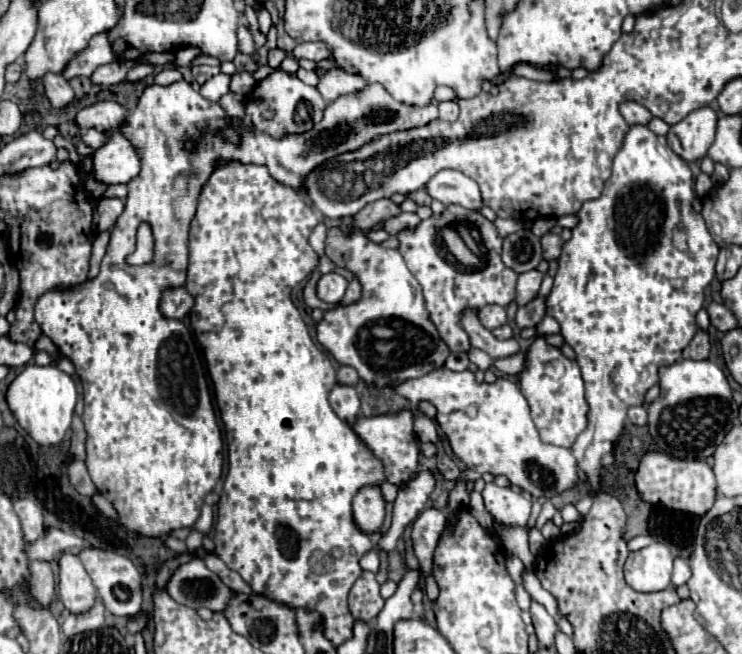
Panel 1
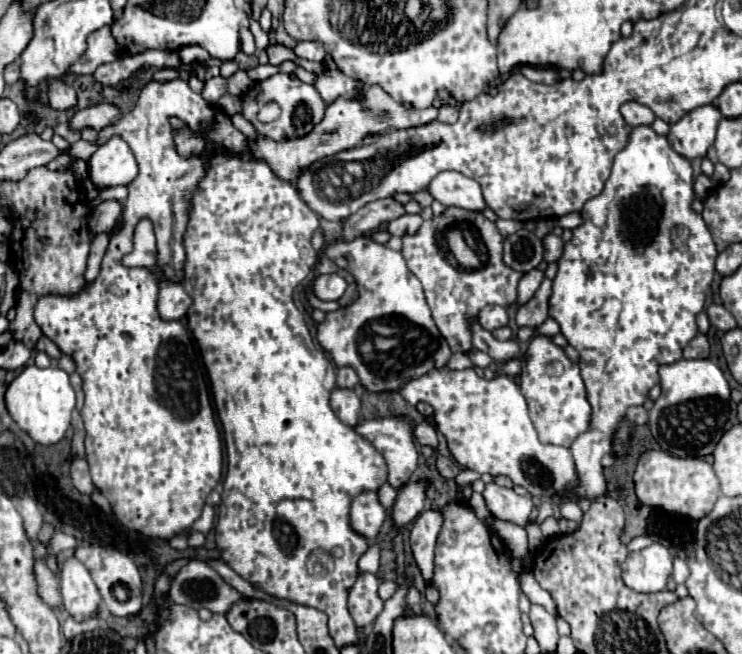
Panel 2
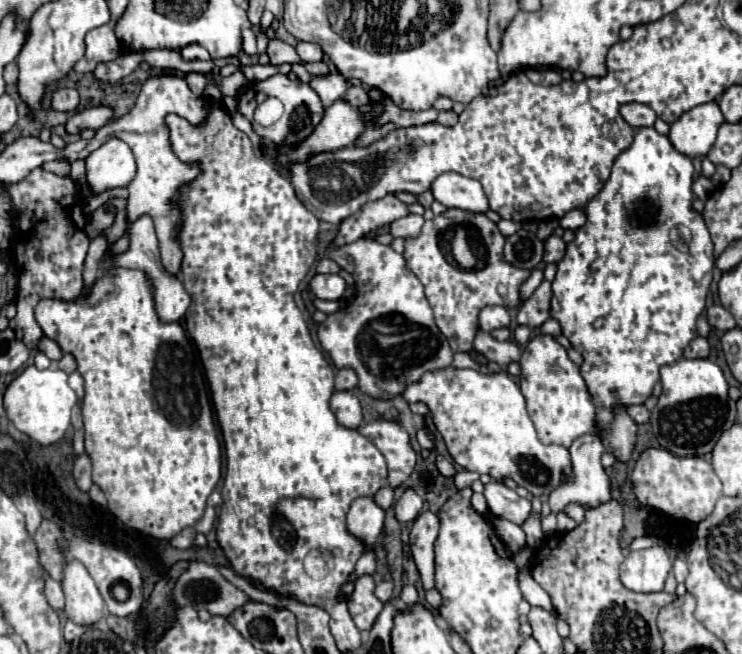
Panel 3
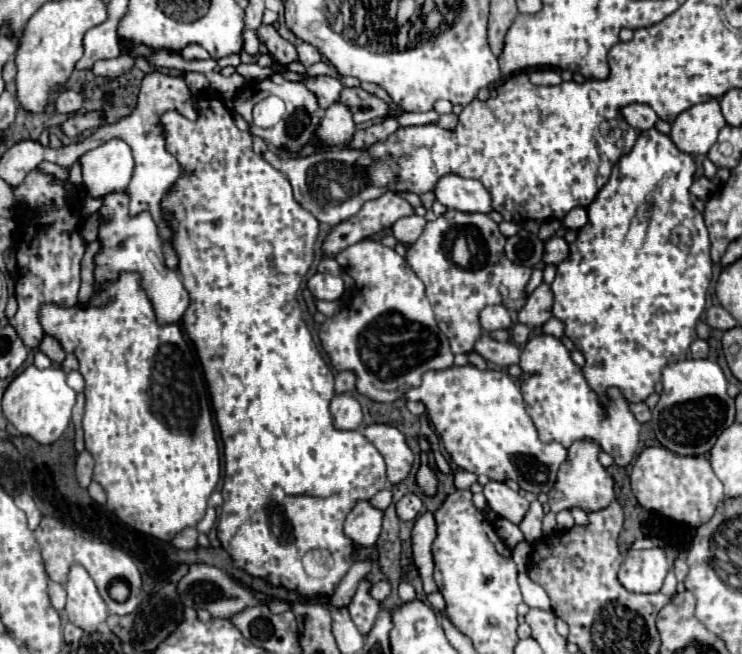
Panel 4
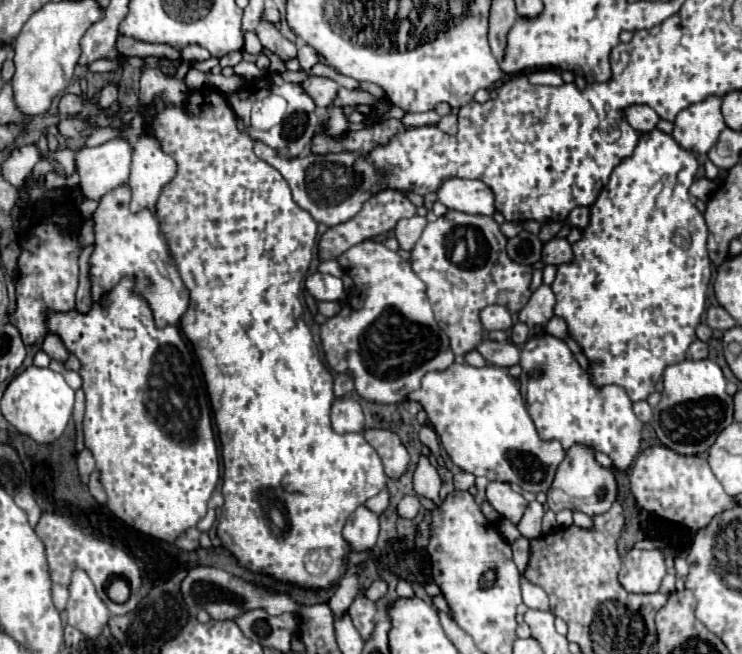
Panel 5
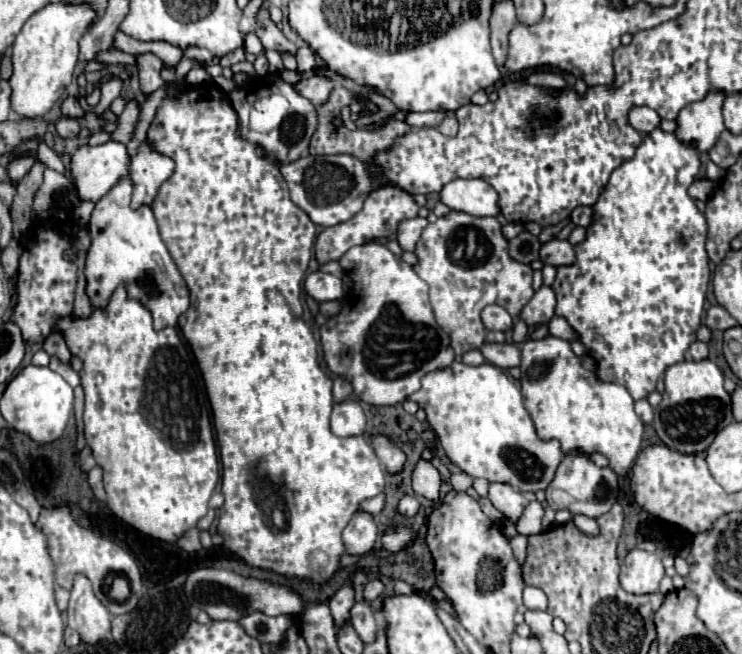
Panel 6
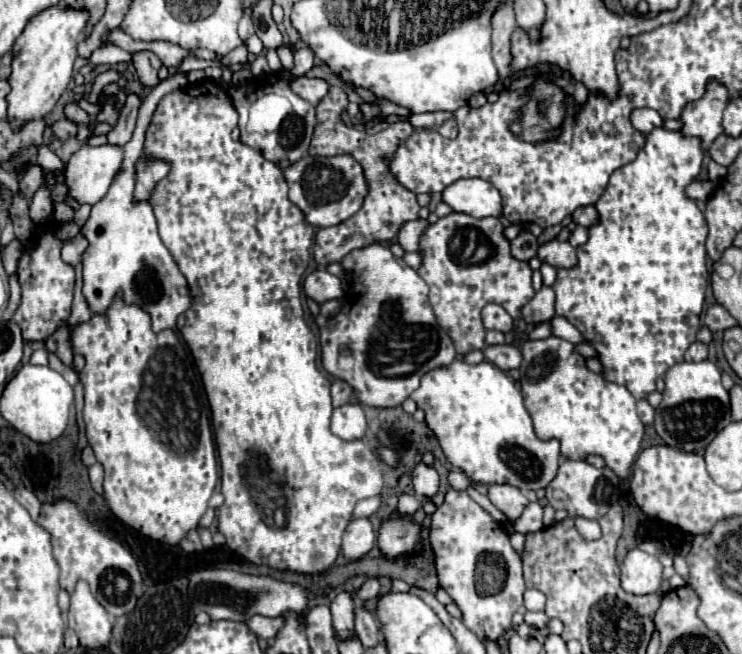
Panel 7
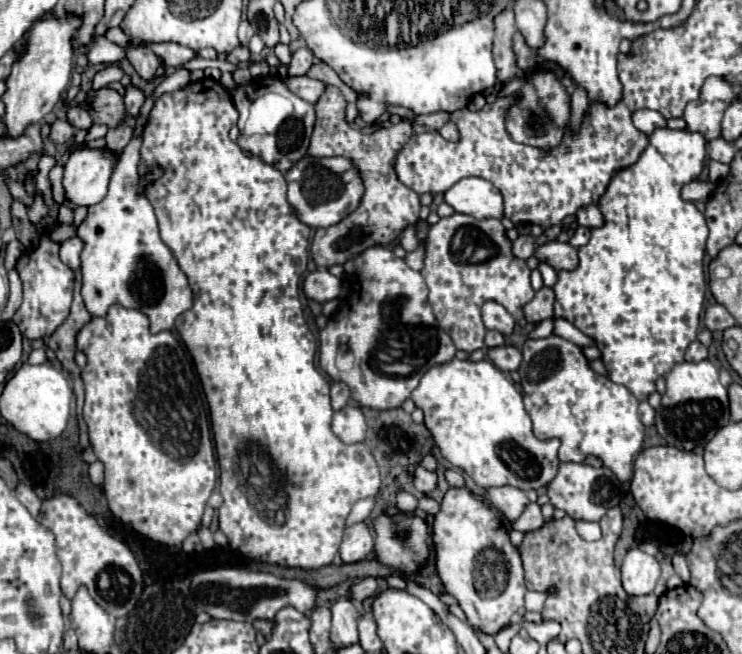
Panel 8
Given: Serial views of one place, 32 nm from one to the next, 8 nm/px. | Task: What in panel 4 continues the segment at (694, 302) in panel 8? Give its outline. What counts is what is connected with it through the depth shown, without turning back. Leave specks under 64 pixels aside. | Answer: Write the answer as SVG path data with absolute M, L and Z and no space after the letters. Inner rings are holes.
M656 128L640 132L640 136L638 136L638 140L636 140L636 144L632 148L632 152L620 158L620 162L614 166L612 174L610 174L608 184L598 192L596 200L588 206L588 224L578 230L576 242L570 244L570 258L564 260L562 264L558 264L558 274L556 274L556 280L552 282L552 292L554 292L554 308L552 308L552 314L558 320L564 322L566 336L584 354L584 358L586 358L584 376L586 376L588 384L592 386L592 390L598 392L600 396L604 396L606 388L618 386L624 392L624 396L628 398L628 402L644 402L654 392L654 386L660 380L662 368L666 364L684 360L686 358L686 348L692 344L692 330L696 330L696 322L700 320L700 316L704 312L704 306L706 306L706 290L708 290L708 284L712 280L712 260L710 260L708 230L706 230L706 224L704 224L702 214L694 208L694 204L690 200L690 186L692 186L692 180L694 180L694 172L696 172L694 156L678 150L676 144L670 140L670 136L658 132ZM678 226L682 226L684 230L690 232L690 240L686 242L686 250L674 244L674 232L676 232Z

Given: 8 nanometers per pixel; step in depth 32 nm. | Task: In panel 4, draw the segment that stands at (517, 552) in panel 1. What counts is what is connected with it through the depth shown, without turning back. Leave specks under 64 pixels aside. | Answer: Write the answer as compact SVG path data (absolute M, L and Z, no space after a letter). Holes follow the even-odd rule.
M498 518L498 520L496 520L496 530L498 530L500 538L502 538L510 548L514 548L520 540L524 540L524 534L520 532L520 528L518 528L516 524L512 524L510 520L506 520L506 518Z

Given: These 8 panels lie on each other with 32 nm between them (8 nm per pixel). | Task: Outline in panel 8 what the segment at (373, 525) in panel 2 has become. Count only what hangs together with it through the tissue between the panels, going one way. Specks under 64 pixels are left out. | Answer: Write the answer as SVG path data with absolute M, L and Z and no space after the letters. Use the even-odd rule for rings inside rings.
M358 522L344 530L344 538L340 544L340 558L344 564L354 564L364 560L374 548L372 530L368 524Z

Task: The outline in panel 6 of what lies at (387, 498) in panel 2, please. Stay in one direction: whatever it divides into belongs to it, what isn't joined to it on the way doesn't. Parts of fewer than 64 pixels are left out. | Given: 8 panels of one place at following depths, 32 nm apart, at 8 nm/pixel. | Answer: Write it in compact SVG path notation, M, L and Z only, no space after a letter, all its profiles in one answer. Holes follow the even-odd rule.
M378 494L378 496L370 498L370 500L364 500L364 502L358 506L358 512L378 514L382 508L384 508L384 494Z

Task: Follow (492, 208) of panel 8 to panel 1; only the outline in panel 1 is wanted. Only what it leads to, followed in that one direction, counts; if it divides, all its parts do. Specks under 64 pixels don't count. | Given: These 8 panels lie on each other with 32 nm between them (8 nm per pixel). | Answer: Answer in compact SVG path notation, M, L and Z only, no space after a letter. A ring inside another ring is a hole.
M458 170L438 172L426 184L426 190L434 200L440 200L444 206L458 204L468 210L480 210L484 206L478 184Z

